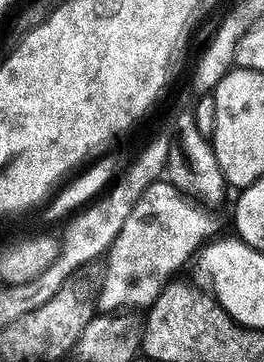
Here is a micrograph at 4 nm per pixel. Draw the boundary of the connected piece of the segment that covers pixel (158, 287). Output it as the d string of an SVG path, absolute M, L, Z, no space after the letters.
M167 179L151 185L107 255L109 267L105 269L102 300L113 309L151 309L180 267L210 240L213 217L208 212L212 213Z

